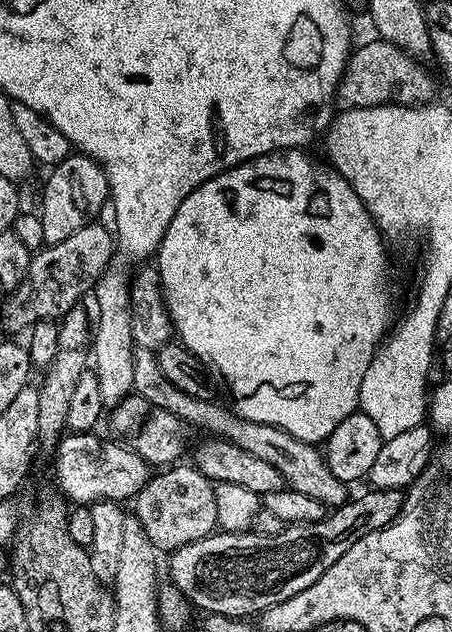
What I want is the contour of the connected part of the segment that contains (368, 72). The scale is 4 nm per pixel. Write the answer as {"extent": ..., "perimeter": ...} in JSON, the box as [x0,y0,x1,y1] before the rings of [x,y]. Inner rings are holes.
{"extent":[335,39,435,110],"perimeter":[[[382,39],[367,41],[356,48],[347,59],[343,74],[339,77],[339,85],[335,89],[335,105],[340,110],[360,109],[361,107],[377,107],[378,105],[405,105],[418,107],[426,105],[435,93],[435,81],[427,69],[422,69],[420,62],[411,57],[404,49],[398,49],[393,43]]]}

